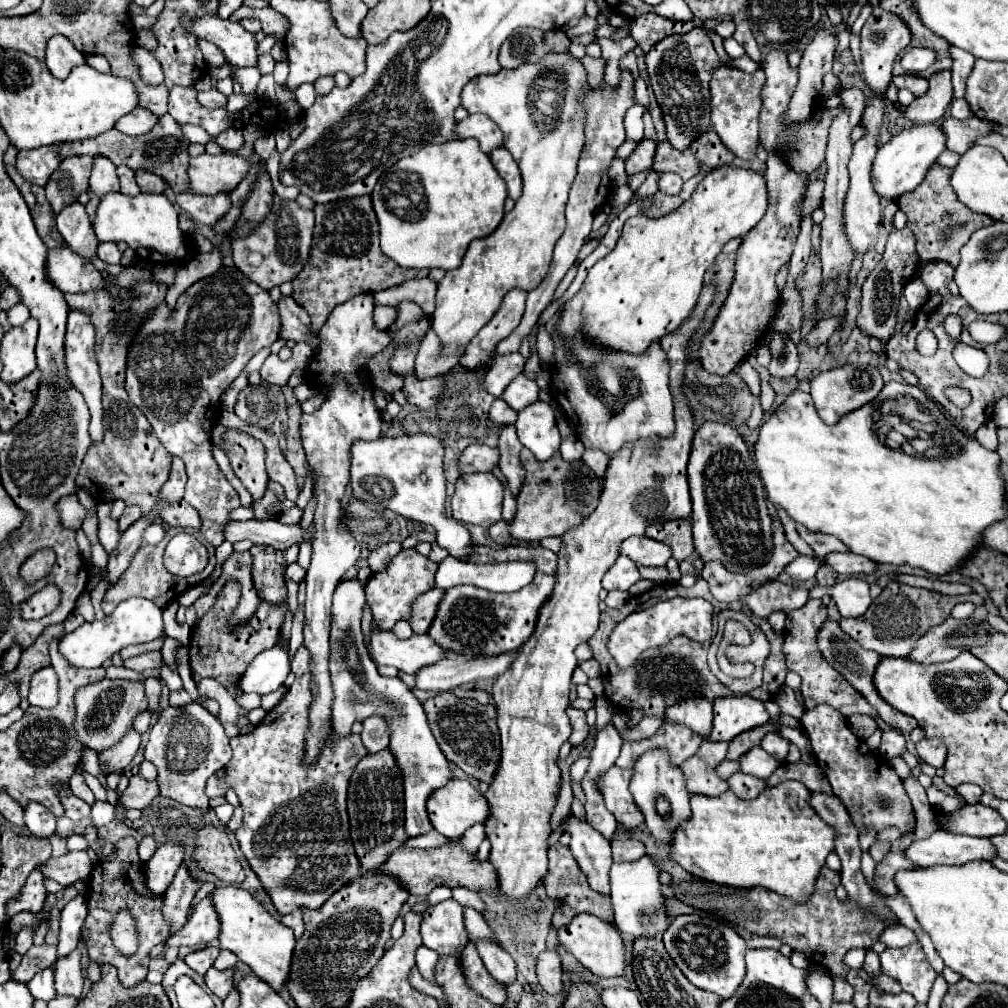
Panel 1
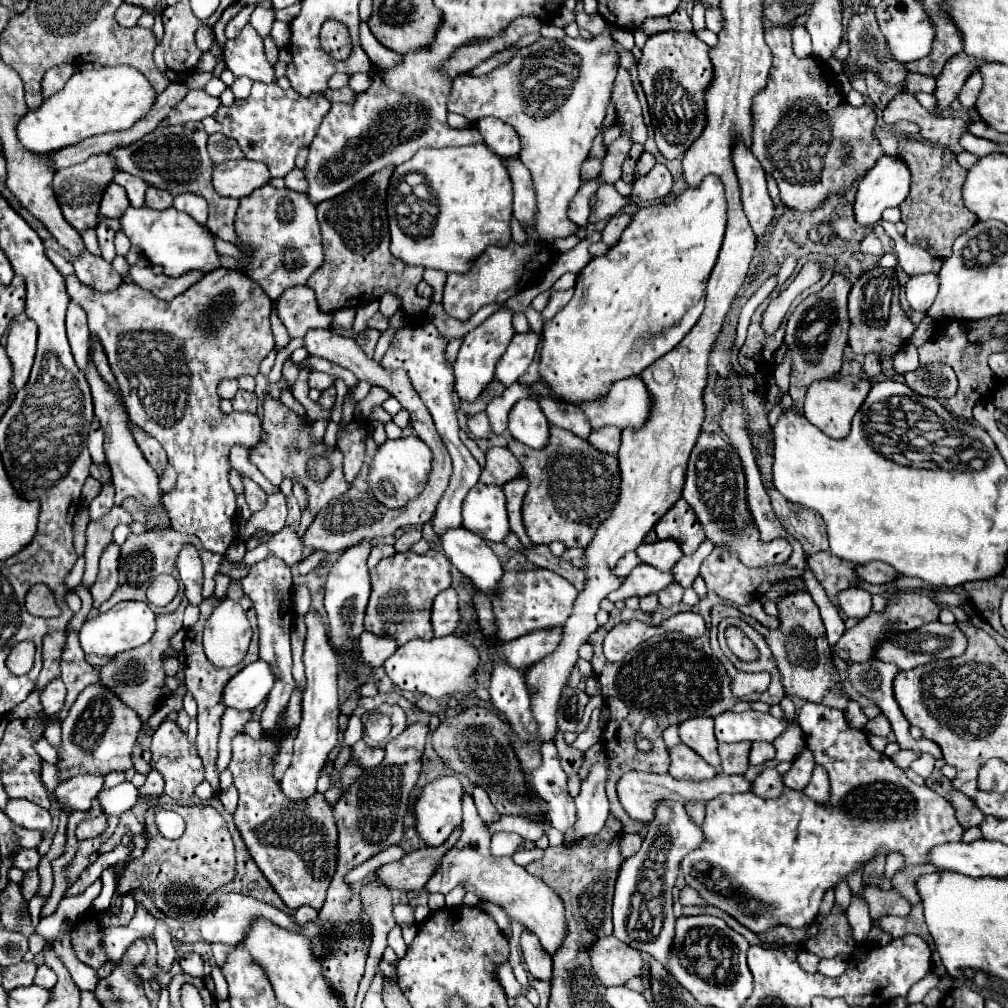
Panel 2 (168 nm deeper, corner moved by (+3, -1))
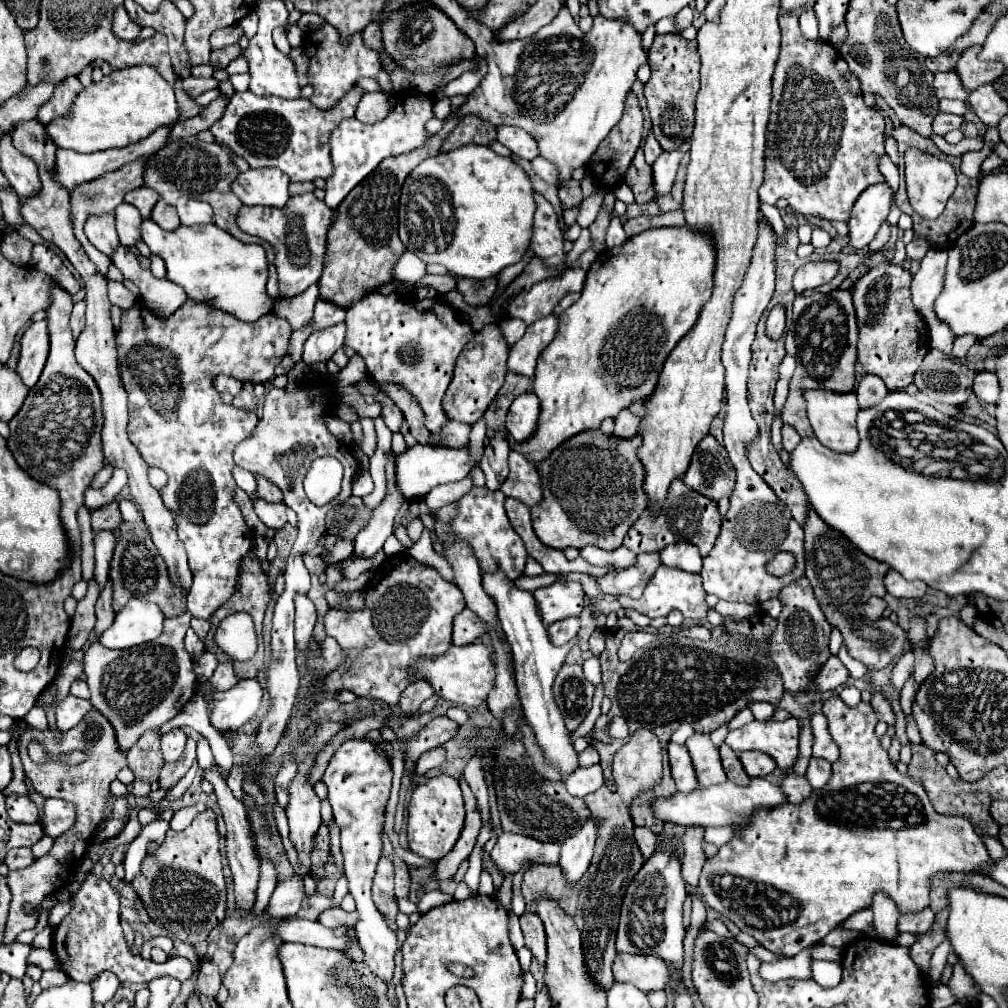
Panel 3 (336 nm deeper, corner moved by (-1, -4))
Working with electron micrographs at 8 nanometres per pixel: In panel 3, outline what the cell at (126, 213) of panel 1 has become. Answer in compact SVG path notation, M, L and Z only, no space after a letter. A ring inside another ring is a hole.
M143 220L141 222L141 238L143 242L149 246L149 250L157 256L163 258L165 266L167 266L167 278L179 286L185 288L187 296L203 302L209 300L215 308L219 306L219 310L231 312L233 316L237 316L243 322L255 322L259 316L271 312L271 298L265 292L265 284L267 284L267 258L265 258L265 250L259 244L243 244L239 240L235 240L231 234L223 232L221 228L217 228L215 224L195 224L195 226L179 226L171 232L159 228L153 220Z

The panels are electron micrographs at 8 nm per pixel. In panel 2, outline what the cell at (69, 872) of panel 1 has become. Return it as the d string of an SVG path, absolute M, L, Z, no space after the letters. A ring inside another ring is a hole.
M19 849L19 853L13 857L13 865L23 871L37 869L37 849Z

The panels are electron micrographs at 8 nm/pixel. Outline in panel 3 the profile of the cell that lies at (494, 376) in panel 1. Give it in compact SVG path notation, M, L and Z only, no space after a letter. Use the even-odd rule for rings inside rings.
M553 314L531 324L527 328L525 336L511 346L507 370L513 374L531 378L535 372L535 364L537 364L539 354L555 338L555 332L557 332L557 316L553 316Z

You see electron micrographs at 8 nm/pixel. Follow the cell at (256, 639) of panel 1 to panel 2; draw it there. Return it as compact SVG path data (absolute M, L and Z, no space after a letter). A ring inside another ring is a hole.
M235 581L235 583L231 583L229 585L229 589L227 589L227 593L225 593L225 597L223 599L219 599L219 597L215 597L215 595L211 595L211 597L207 597L207 599L203 599L203 603L199 605L199 609L201 609L201 615L199 615L199 621L195 623L195 627L191 627L189 631L187 631L187 641L185 641L185 653L187 653L187 669L185 669L185 683L187 683L187 689L189 689L189 693L193 693L193 697L195 697L195 701L197 701L197 705L199 705L199 717L197 717L197 723L199 723L199 735L197 735L197 753L199 753L199 757L201 757L201 761L203 761L203 767L205 767L205 779L211 783L211 787L213 787L213 791L215 791L215 795L219 795L219 773L217 773L217 739L219 739L219 729L221 729L221 715L223 715L223 711L225 711L225 707L223 707L223 701L221 701L221 693L223 693L223 687L227 685L227 681L237 673L237 671L241 671L245 665L249 665L249 663L253 663L253 661L257 661L259 659L259 631L257 631L257 615L255 615L255 609L253 609L253 605L251 605L251 599L243 593L243 589L239 589L239 583ZM223 599L233 599L233 601L237 601L245 611L247 611L247 617L249 617L249 621L251 621L251 627L253 627L253 651L249 651L247 653L247 657L237 665L237 667L231 667L231 669L219 669L219 667L215 667L215 665L211 665L209 661L207 661L207 657L205 657L205 651L203 651L203 645L201 645L201 635L203 635L203 627L205 627L205 621L207 621L207 617L213 613L213 609L215 609L215 605L219 605Z

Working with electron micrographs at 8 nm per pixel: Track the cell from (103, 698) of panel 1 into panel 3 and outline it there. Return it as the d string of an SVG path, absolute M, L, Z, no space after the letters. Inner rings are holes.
M91 708L91 712L87 712L75 728L63 732L61 744L53 742L51 730L41 732L41 730L29 726L29 730L23 732L23 736L19 738L19 754L21 754L21 762L25 766L25 774L33 782L35 790L41 792L45 798L63 798L63 800L75 804L77 822L71 830L67 830L63 836L59 836L55 840L55 846L51 848L51 852L47 856L39 858L31 868L9 872L7 882L9 882L9 888L13 892L13 900L11 900L9 920L7 920L3 940L15 940L15 936L19 932L35 928L37 906L41 904L41 900L49 894L55 894L59 888L63 888L73 878L79 862L83 860L83 854L91 842L91 836L93 836L97 824L103 820L103 816L109 808L109 804L107 804L109 784L117 778L119 770L127 766L127 752L123 752L119 748L119 742L117 742L115 730L111 728L111 722L97 708ZM31 742L37 742L43 746L43 750L47 754L47 760L43 764L33 764L33 760L29 758L27 748ZM73 750L83 752L87 758L75 766L69 766L69 764L59 760L59 756L67 756ZM25 904L31 904L31 908L33 908L29 914L25 912Z

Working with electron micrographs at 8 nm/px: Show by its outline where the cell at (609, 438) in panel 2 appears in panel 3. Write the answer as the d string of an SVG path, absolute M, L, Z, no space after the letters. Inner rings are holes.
M623 410L617 414L615 418L615 430L613 430L613 436L619 436L623 440L629 440L637 434L637 428L639 428L639 416Z

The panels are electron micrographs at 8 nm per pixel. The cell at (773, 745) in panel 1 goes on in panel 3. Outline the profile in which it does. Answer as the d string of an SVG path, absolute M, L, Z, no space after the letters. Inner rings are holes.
M741 752L739 754L739 760L743 762L743 768L745 772L751 776L751 778L757 778L757 776L767 776L775 770L775 760L771 760L771 756L763 754L763 752Z

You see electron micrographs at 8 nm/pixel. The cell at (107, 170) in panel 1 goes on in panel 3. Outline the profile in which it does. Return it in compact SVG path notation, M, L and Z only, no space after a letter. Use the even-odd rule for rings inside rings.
M121 202L115 210L115 224L117 224L117 234L123 246L133 246L141 234L139 234L139 224L141 224L141 214L137 208L133 208L127 202Z

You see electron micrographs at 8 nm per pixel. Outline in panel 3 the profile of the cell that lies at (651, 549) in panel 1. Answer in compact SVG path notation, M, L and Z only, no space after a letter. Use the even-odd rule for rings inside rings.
M687 542L669 544L667 548L663 548L659 552L659 556L661 556L663 566L679 568L679 570L685 570L685 572L699 572L699 568L703 564L699 550L693 544L687 544Z

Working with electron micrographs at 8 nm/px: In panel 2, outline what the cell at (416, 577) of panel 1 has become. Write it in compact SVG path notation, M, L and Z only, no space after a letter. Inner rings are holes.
M429 549L425 555L411 551L395 553L371 571L371 599L365 613L365 631L385 637L395 637L399 647L411 639L433 639L431 605L433 599L451 587L451 563L441 551Z

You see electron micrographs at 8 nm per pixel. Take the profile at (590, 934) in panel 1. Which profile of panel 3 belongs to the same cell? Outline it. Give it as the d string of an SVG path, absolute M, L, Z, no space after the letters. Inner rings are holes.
M617 954L613 962L613 976L617 982L627 982L643 992L663 990L669 982L669 968L657 956Z

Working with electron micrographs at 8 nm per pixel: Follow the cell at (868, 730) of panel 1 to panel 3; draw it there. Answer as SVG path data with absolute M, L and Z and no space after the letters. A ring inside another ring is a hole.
M845 686L839 696L847 706L857 706L861 702L861 692L855 686Z

